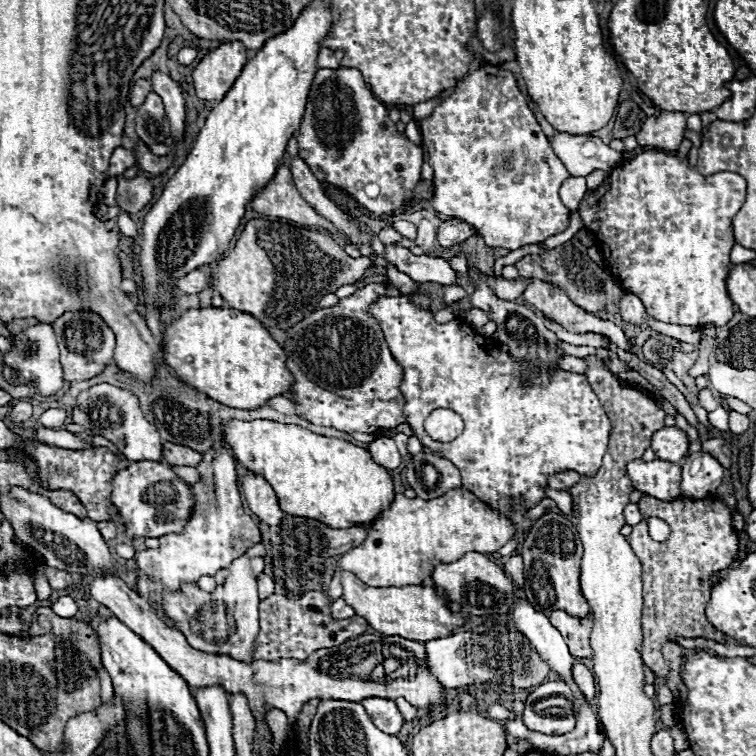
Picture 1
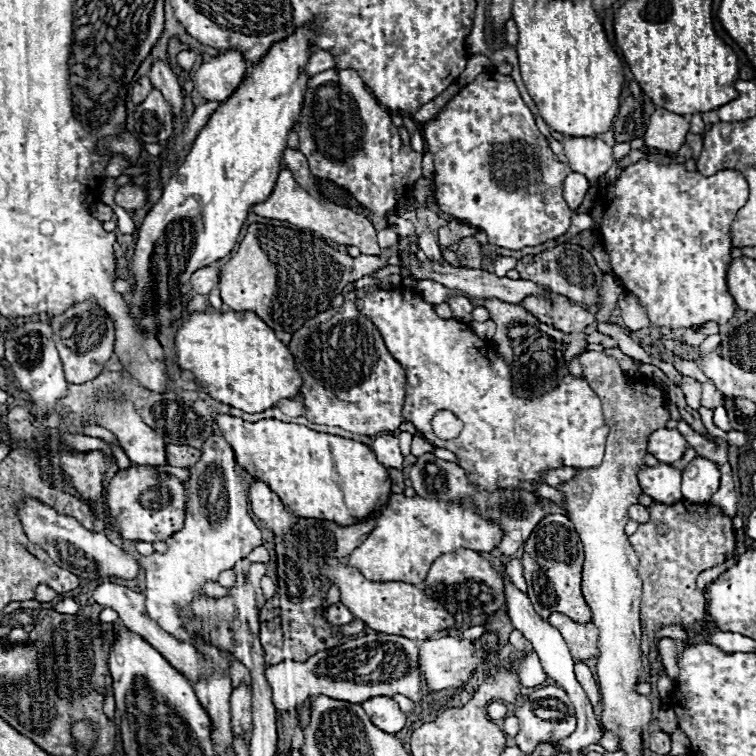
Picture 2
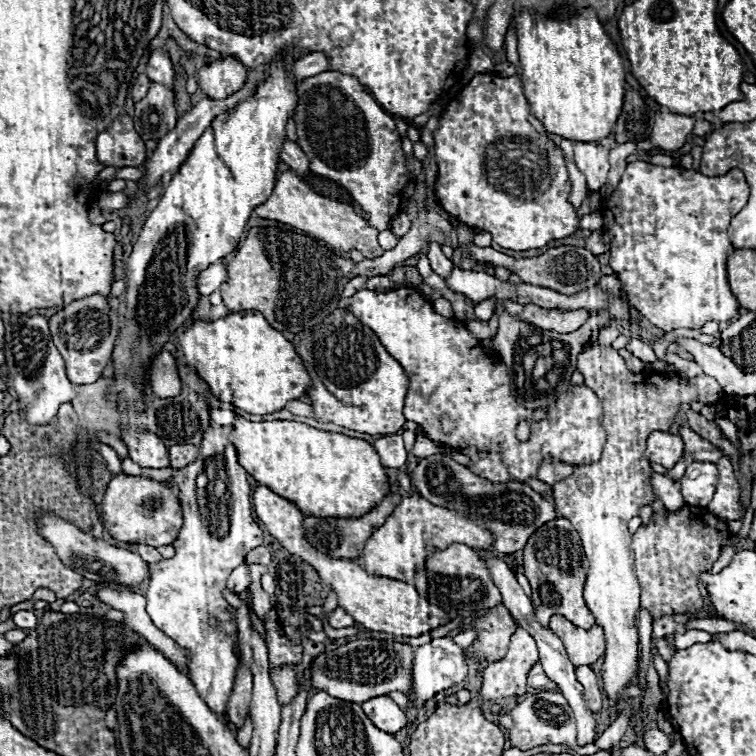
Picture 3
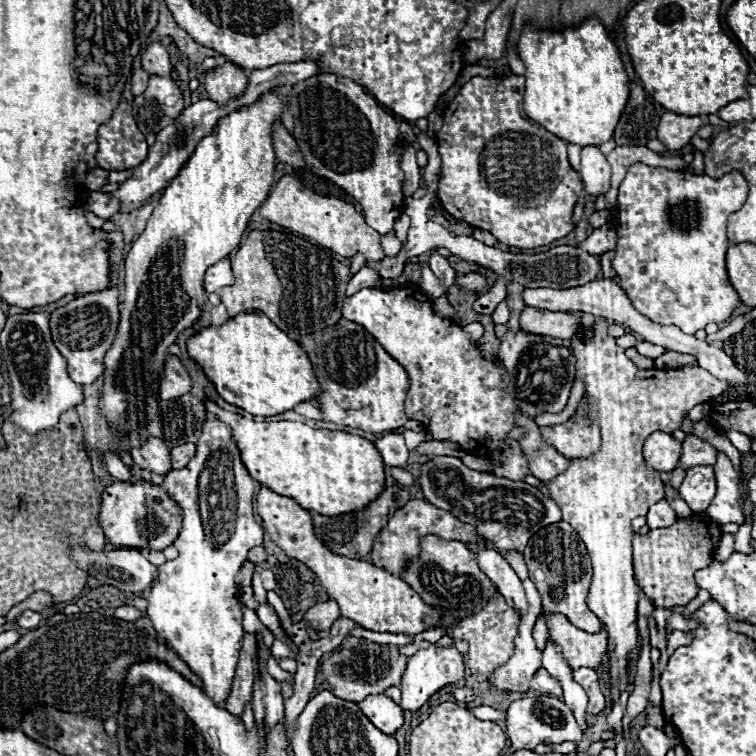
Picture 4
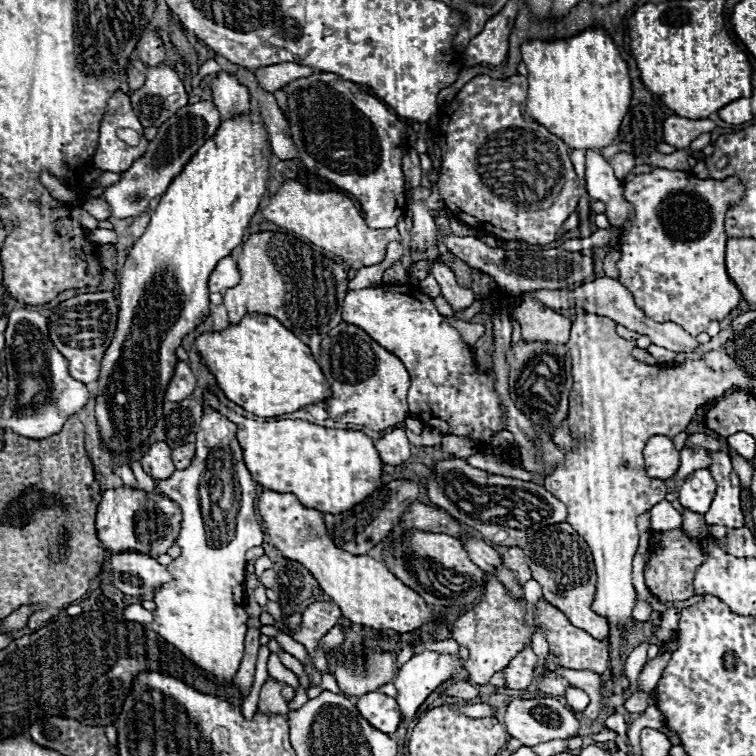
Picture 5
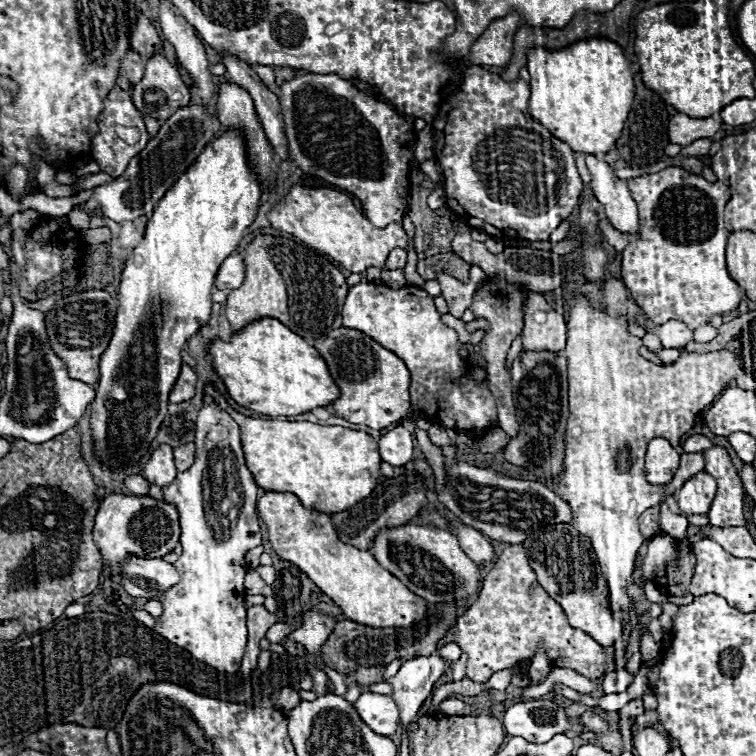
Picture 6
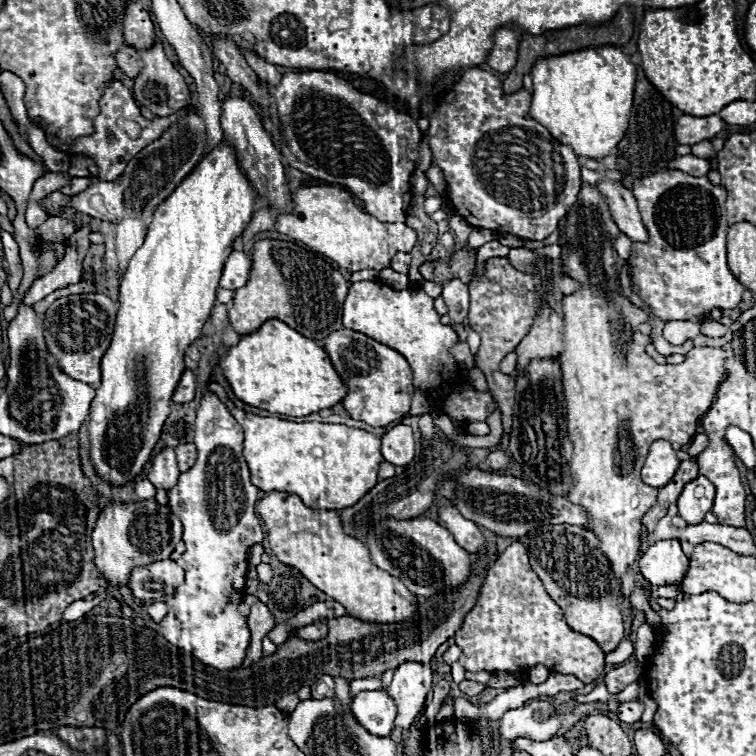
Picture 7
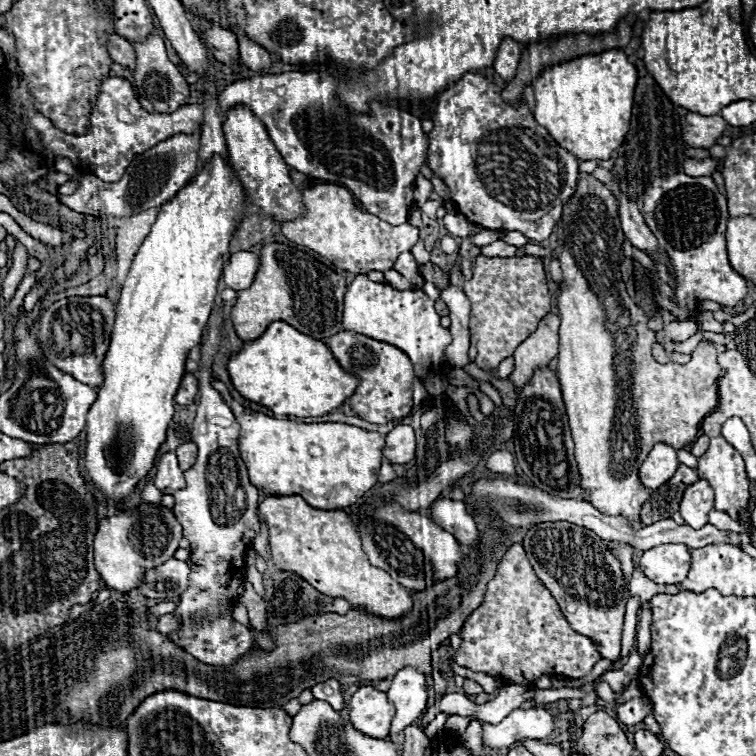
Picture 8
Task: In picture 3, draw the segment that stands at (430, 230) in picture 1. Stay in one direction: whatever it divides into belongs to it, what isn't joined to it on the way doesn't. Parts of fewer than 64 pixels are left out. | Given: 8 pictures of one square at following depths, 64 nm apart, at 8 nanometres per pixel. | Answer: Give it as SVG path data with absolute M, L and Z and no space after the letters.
M430 244L430 246L428 246L428 260L430 260L430 264L432 264L432 270L434 270L438 276L442 276L442 278L448 278L450 272L454 270L452 262L442 254L442 250L440 250L438 244Z

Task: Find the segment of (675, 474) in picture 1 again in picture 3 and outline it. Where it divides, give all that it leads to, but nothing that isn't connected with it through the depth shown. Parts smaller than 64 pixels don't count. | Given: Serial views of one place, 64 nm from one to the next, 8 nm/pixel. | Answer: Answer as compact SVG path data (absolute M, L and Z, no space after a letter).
M654 474L650 478L656 494L658 494L658 500L662 500L666 504L668 510L680 510L684 506L684 498L680 496L680 484L676 480L672 480L668 474L662 476L662 474Z

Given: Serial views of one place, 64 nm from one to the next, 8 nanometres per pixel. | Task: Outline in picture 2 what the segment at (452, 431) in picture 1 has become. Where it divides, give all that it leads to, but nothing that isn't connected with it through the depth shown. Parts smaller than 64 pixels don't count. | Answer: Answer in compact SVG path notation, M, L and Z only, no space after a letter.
M440 410L440 438L442 440L456 438L460 434L460 428L462 428L462 424L452 412Z

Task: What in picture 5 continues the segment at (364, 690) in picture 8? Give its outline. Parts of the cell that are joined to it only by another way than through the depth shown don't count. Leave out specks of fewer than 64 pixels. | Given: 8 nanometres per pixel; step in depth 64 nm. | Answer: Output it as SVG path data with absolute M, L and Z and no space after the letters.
M368 692L360 696L358 700L358 710L360 714L380 732L384 734L394 734L398 724L400 724L400 712L398 704L394 698L380 694L380 692Z

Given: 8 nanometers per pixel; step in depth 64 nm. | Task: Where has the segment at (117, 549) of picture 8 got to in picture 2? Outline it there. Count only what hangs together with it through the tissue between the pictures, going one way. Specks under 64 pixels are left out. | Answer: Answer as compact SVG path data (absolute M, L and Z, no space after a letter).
M132 466L130 470L120 470L106 490L108 516L124 540L148 540L150 544L164 542L184 526L184 504L186 492L180 480L168 474L158 474L152 466Z

